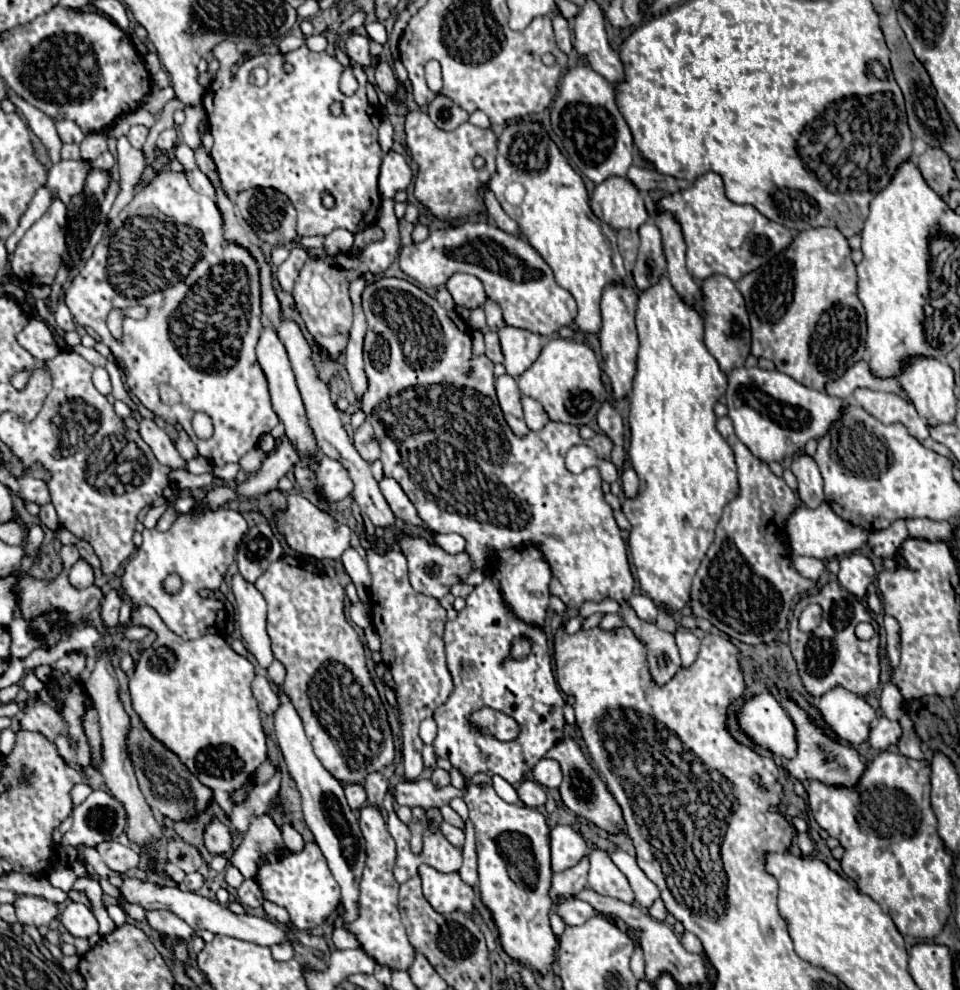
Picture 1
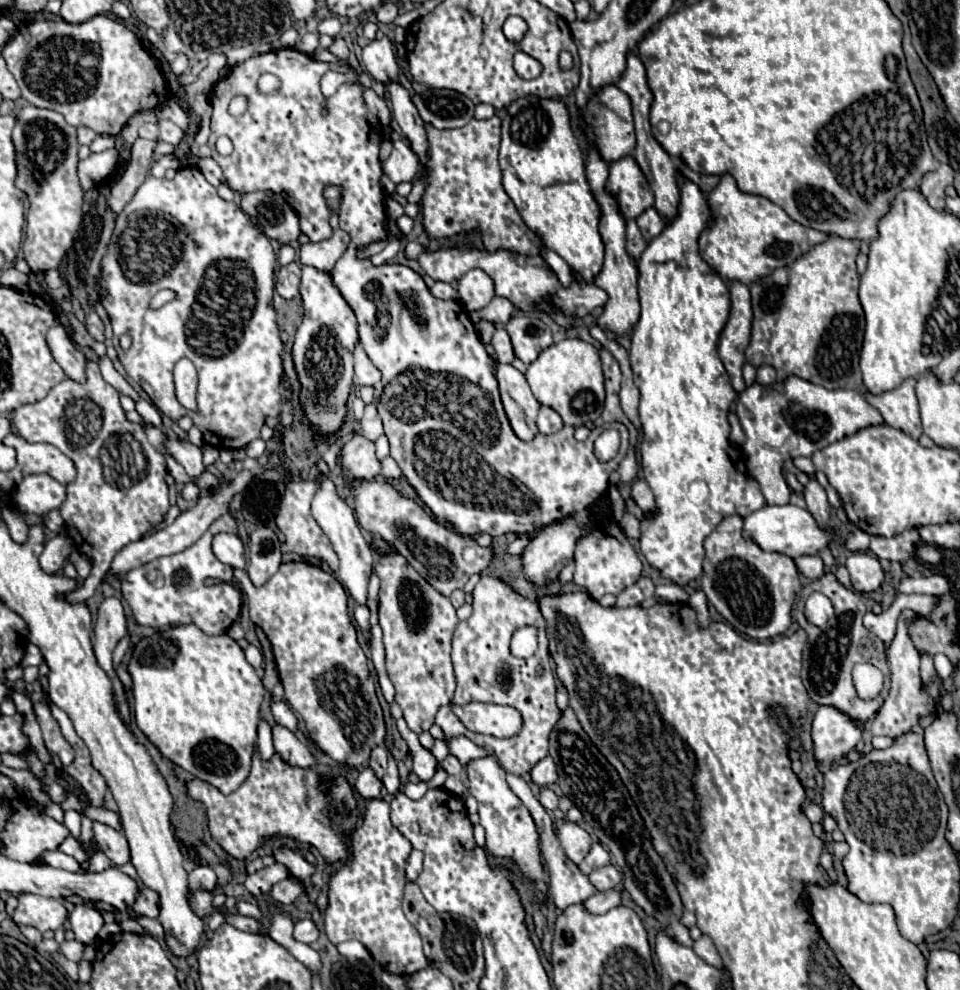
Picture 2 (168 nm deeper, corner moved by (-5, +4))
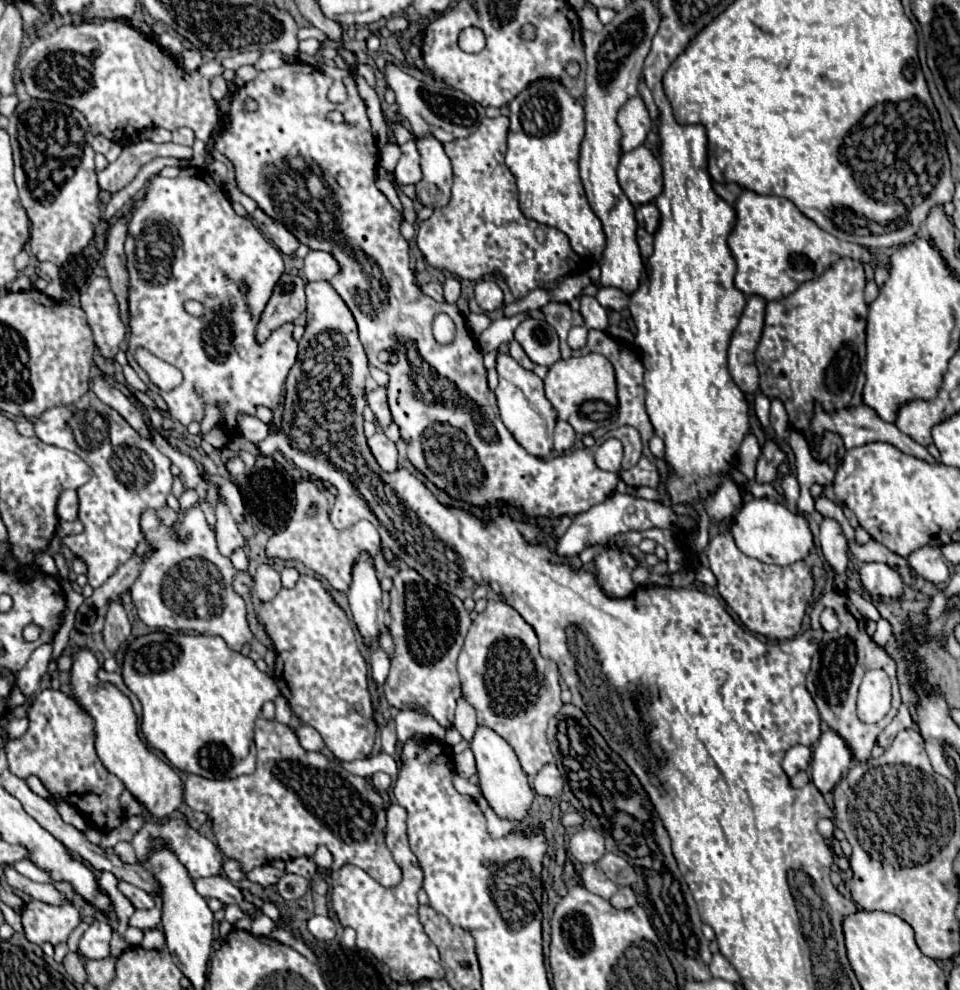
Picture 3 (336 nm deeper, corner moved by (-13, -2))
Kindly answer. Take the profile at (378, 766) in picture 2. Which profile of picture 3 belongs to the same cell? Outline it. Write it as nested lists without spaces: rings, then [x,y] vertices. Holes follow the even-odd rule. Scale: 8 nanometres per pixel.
[[[389,718],[387,724],[381,730],[381,750],[385,754],[395,754],[395,744],[397,744],[397,734],[395,734],[395,720]]]

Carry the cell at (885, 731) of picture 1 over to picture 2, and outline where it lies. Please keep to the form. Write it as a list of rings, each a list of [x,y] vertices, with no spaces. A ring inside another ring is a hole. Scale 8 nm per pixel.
[[[905,612],[905,614],[899,616],[897,634],[895,634],[891,646],[887,648],[887,660],[889,660],[889,668],[891,668],[891,690],[889,690],[887,700],[879,708],[875,720],[871,722],[871,732],[875,736],[899,738],[901,734],[911,732],[911,728],[917,724],[917,720],[921,716],[931,714],[933,708],[935,708],[931,696],[921,690],[921,678],[919,678],[919,658],[921,656],[915,650],[915,646],[911,646],[911,638],[907,634],[907,622],[905,620],[909,616],[911,616],[911,612]]]

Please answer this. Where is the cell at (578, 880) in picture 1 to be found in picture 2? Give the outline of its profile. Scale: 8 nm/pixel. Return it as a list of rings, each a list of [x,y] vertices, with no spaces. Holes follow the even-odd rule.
[[[593,844],[591,852],[589,852],[589,854],[585,856],[585,860],[579,864],[579,870],[589,876],[593,870],[597,870],[599,866],[605,866],[607,862],[611,862],[609,852],[607,852],[601,844]]]

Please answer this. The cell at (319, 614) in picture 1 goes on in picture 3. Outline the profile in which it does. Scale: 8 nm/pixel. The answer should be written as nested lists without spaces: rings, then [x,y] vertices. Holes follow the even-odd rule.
[[[301,576],[293,590],[281,588],[279,594],[271,602],[263,602],[259,608],[259,620],[271,636],[277,652],[277,662],[273,668],[273,678],[287,698],[295,716],[303,722],[319,730],[325,738],[327,748],[335,758],[343,762],[351,762],[357,758],[370,755],[374,747],[377,722],[371,716],[371,694],[369,694],[368,665],[365,664],[355,634],[349,626],[345,612],[333,602],[333,598],[323,590],[321,582],[311,576]]]

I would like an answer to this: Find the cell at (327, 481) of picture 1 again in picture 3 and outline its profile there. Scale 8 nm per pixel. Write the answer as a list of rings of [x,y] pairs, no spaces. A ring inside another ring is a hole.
[[[383,432],[373,434],[367,442],[369,442],[369,448],[371,448],[373,456],[377,458],[379,466],[385,472],[395,472],[395,468],[397,468],[397,448],[395,448],[395,442],[391,442]]]

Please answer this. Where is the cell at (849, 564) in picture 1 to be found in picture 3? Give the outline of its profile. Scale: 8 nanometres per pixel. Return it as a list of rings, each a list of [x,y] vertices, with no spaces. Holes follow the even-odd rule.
[[[879,562],[863,564],[859,574],[861,574],[863,588],[873,596],[901,598],[905,594],[903,576],[899,574],[899,570],[895,570],[887,564],[879,564]]]

